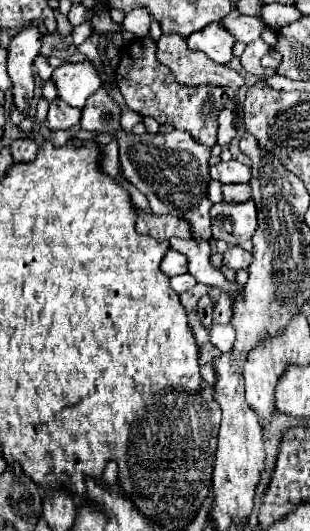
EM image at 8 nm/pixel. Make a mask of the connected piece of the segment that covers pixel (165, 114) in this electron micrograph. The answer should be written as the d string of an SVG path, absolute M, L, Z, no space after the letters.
M151 34L137 38L121 48L121 58L115 68L115 78L125 98L125 104L131 110L135 110L135 106L141 106L139 108L141 116L145 114L145 116L153 116L155 120L163 120L177 130L189 132L201 144L213 146L217 142L217 116L223 108L227 108L229 102L225 88L181 86L179 82L175 82L173 74L169 74L167 66L161 66L161 62L157 62L155 54L157 54L157 42L151 38Z

